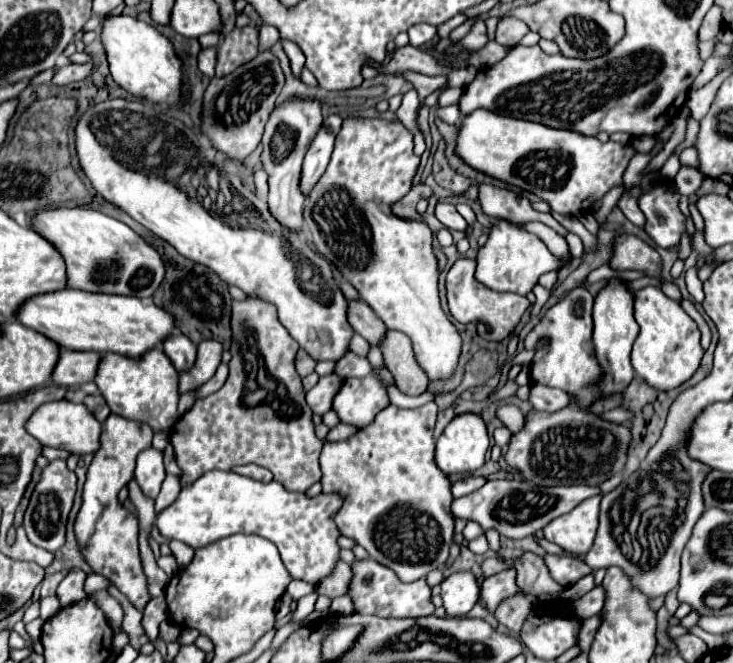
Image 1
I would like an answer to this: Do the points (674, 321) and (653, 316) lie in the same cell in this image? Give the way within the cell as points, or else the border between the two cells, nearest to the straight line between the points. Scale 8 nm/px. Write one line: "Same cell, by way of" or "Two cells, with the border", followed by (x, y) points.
Same cell, by way of (665, 326)

